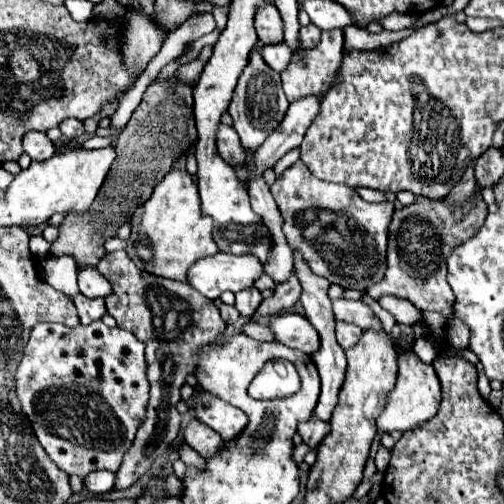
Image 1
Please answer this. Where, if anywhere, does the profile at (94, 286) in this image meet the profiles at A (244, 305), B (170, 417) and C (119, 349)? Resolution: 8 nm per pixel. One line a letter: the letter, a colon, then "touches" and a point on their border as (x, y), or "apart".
A: apart
B: touches (107, 280)
C: apart

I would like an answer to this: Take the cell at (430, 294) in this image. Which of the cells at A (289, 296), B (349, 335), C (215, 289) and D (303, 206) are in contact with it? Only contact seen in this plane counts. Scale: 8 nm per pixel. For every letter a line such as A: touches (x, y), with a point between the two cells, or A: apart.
A: apart
B: apart
C: apart
D: touches (386, 251)

